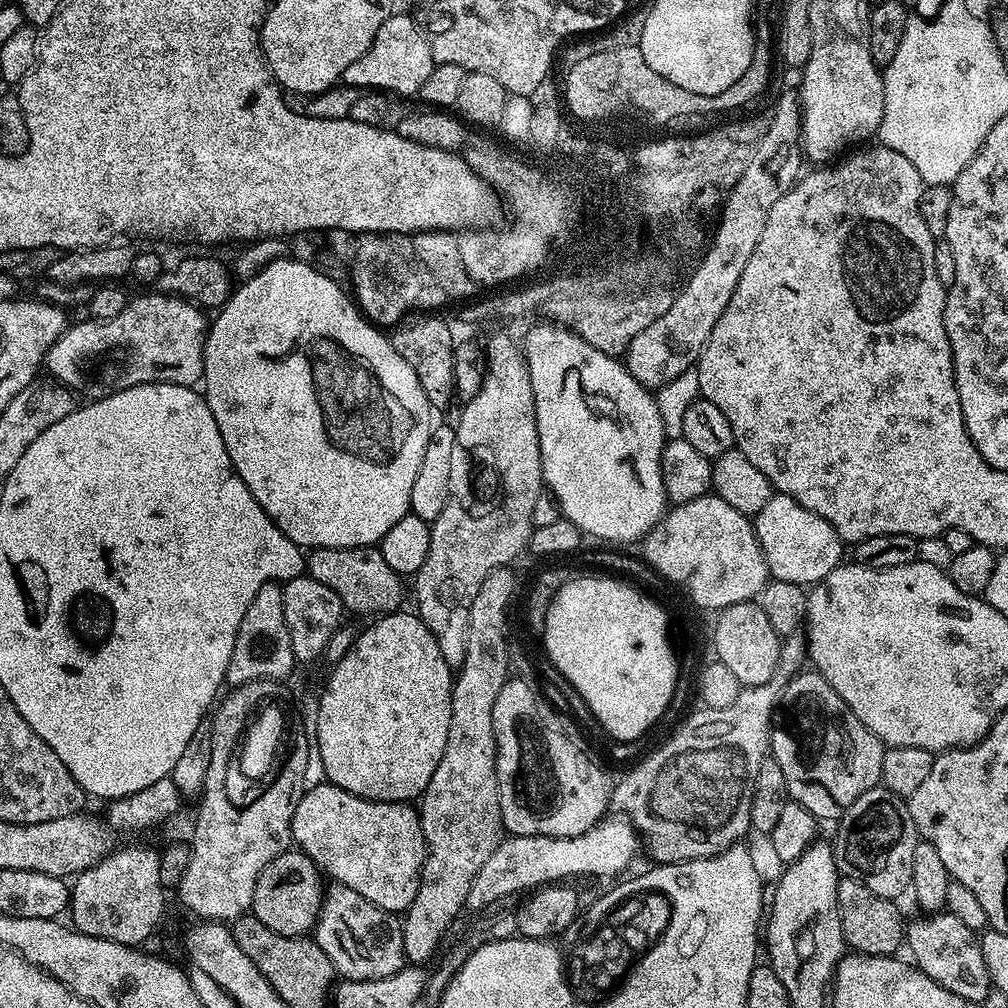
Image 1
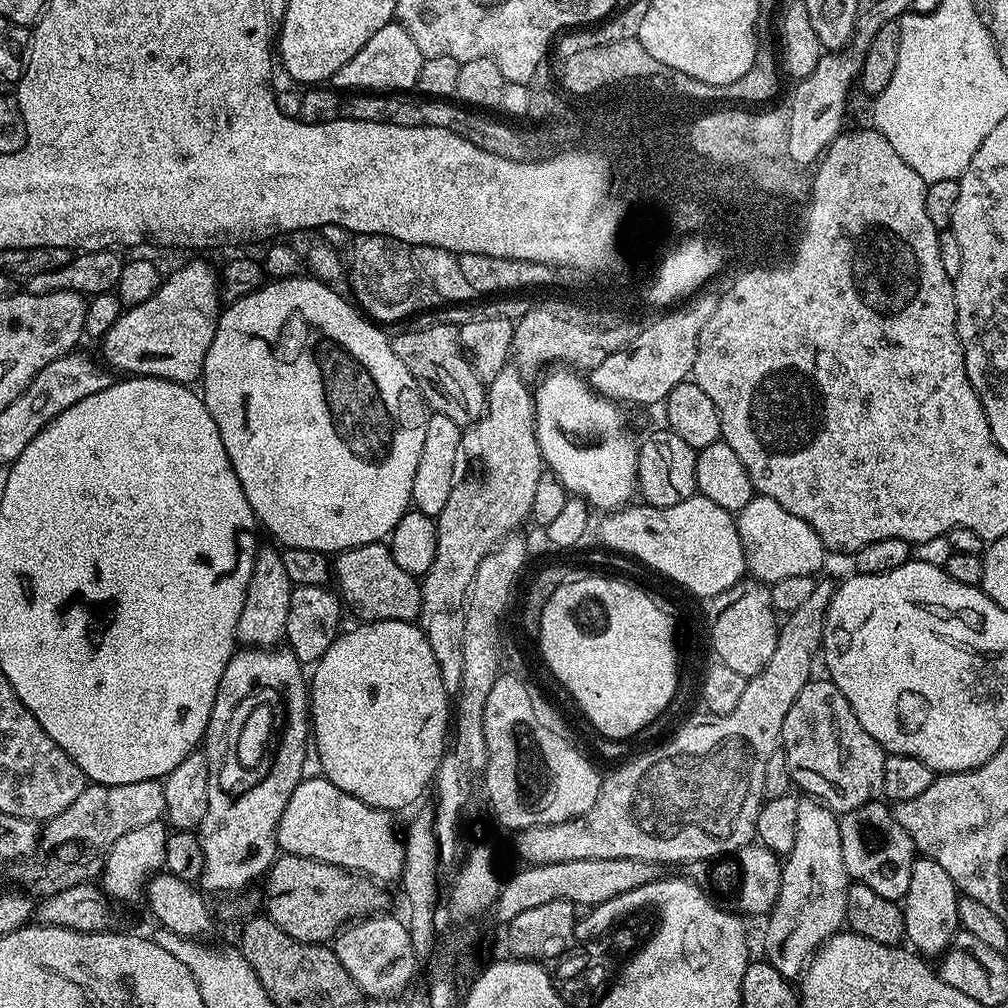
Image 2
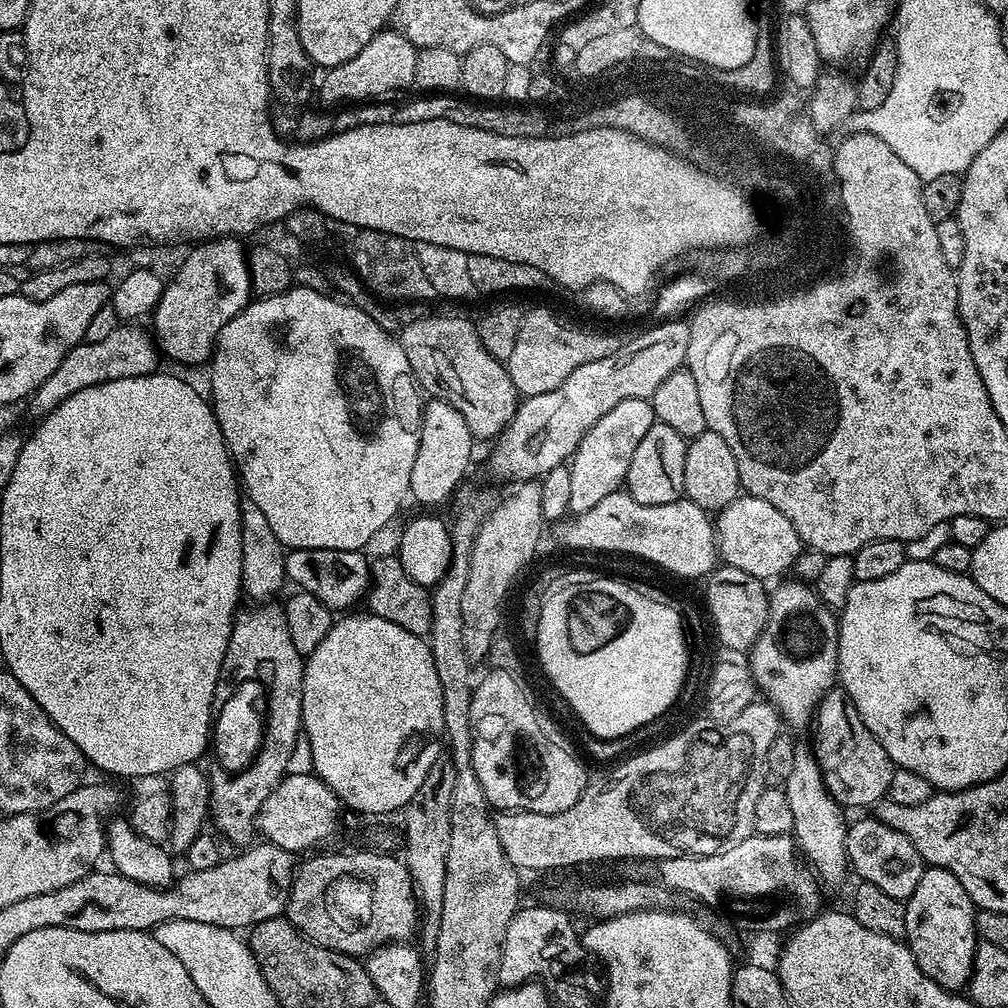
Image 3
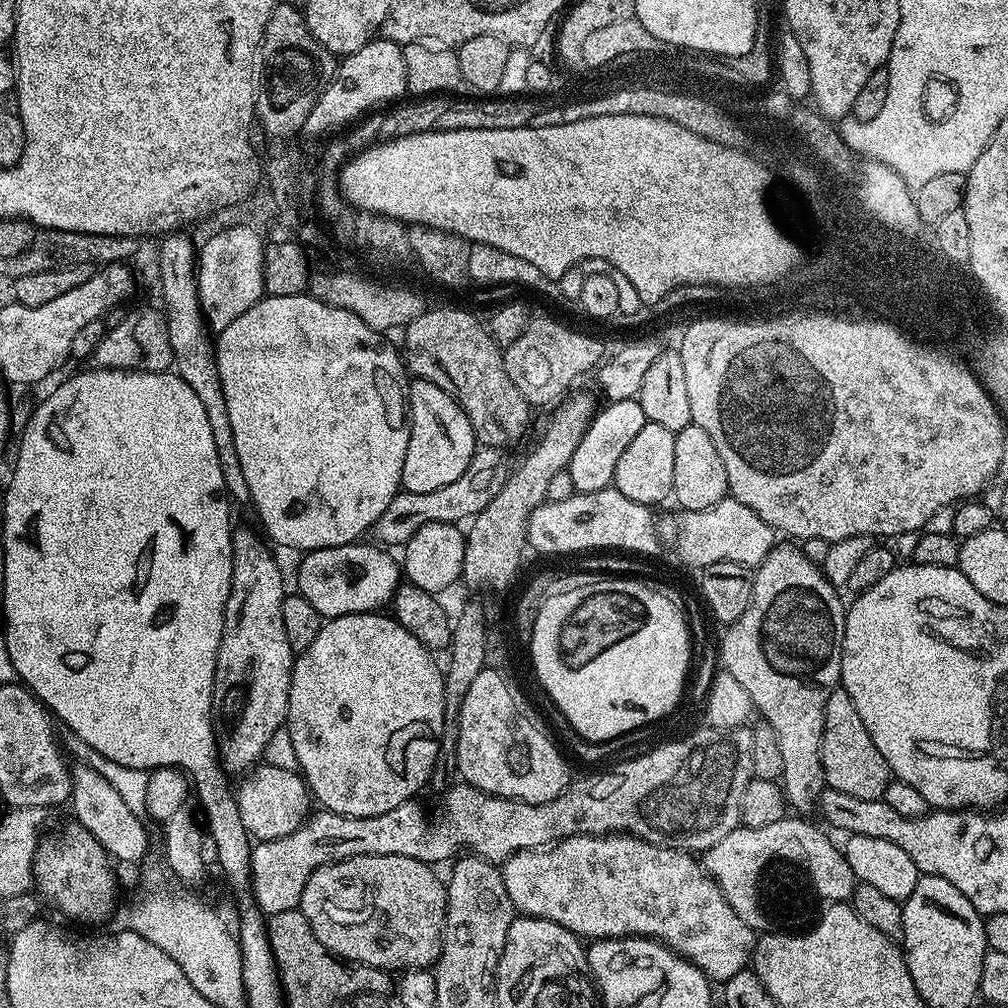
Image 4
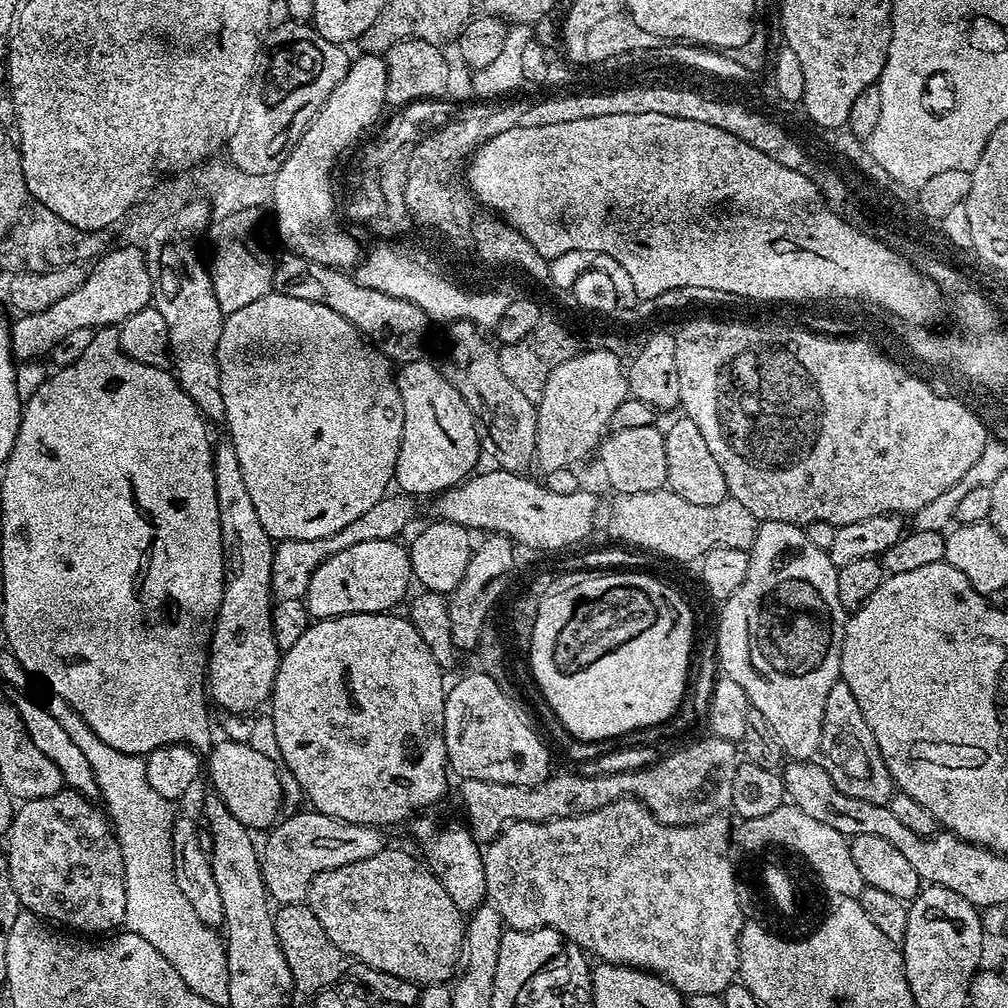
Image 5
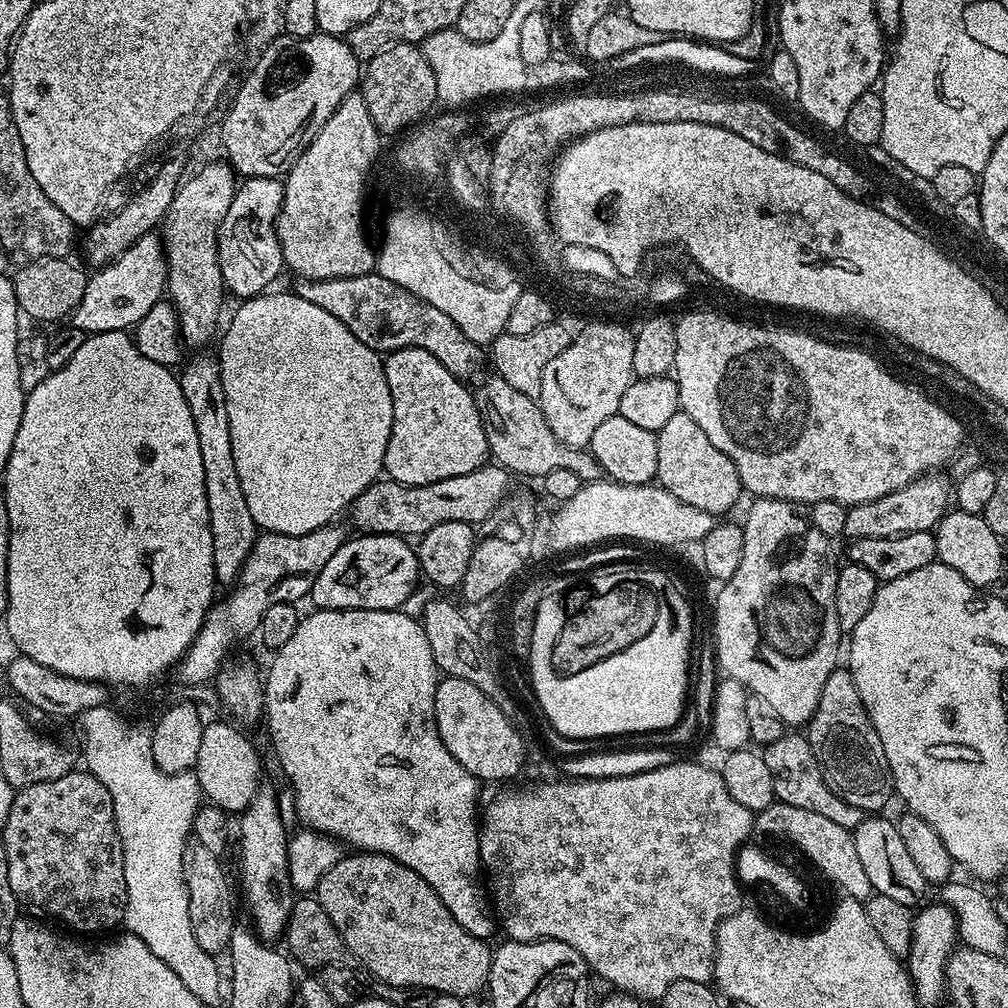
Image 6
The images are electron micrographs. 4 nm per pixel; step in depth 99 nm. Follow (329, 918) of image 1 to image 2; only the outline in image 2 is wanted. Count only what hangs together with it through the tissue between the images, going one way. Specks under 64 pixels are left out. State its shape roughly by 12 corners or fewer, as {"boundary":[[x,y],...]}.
{"boundary":[[407,923],[345,924],[336,957],[368,998],[398,995],[418,967]]}

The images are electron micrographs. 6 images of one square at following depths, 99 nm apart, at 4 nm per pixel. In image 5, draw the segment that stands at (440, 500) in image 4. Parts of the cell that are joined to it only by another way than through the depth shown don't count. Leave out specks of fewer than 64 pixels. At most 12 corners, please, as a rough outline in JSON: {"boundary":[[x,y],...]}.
{"boundary":[[385,494],[326,538],[272,550],[276,600],[308,595],[314,570],[358,546],[396,540],[417,501]]}

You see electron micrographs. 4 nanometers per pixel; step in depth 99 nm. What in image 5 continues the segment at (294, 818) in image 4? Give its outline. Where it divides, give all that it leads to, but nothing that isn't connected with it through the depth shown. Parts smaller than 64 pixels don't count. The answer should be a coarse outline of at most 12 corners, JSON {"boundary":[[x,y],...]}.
{"boundary":[[243,739],[213,743],[206,774],[250,830],[281,815],[278,765]]}

